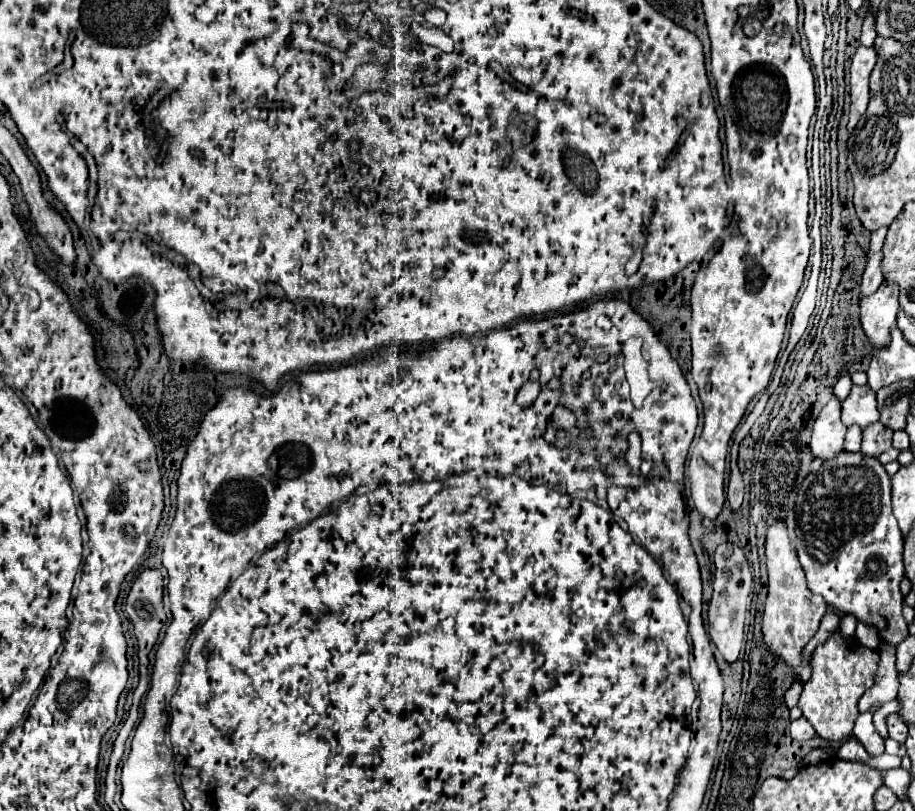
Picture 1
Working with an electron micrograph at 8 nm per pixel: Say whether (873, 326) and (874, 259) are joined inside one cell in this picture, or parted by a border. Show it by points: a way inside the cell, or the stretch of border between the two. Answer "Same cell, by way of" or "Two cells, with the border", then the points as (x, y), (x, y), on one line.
Two cells, with the border (861, 297), (866, 297), (870, 294), (874, 294), (874, 292), (878, 290), (878, 288), (883, 284), (883, 281), (885, 279)

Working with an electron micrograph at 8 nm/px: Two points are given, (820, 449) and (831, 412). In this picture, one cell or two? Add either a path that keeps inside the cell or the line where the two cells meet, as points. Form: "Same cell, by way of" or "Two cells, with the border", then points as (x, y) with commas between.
Same cell, by way of (826, 431)

